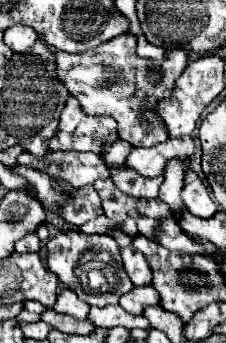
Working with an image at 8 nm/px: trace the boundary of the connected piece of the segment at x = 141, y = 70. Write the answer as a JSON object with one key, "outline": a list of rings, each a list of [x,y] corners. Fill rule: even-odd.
{"outline":[[[124,33],[92,51],[70,55],[58,53],[58,75],[60,81],[68,87],[70,95],[80,101],[80,107],[86,115],[110,115],[118,121],[120,139],[128,141],[134,147],[154,147],[158,143],[168,141],[168,129],[160,115],[156,113],[158,101],[172,95],[176,79],[188,65],[188,55],[182,49],[166,51],[166,61],[162,65],[154,65],[148,59],[136,55],[136,35]],[[148,71],[160,71],[158,79],[150,79]],[[140,117],[150,123],[150,129],[140,125]]]}

